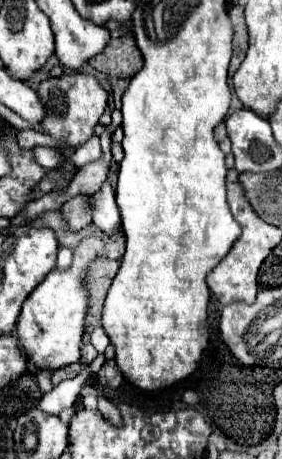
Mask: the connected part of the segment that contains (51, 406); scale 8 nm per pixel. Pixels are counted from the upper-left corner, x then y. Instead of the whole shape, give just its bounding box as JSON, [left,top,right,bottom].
[37,367,89,415]

